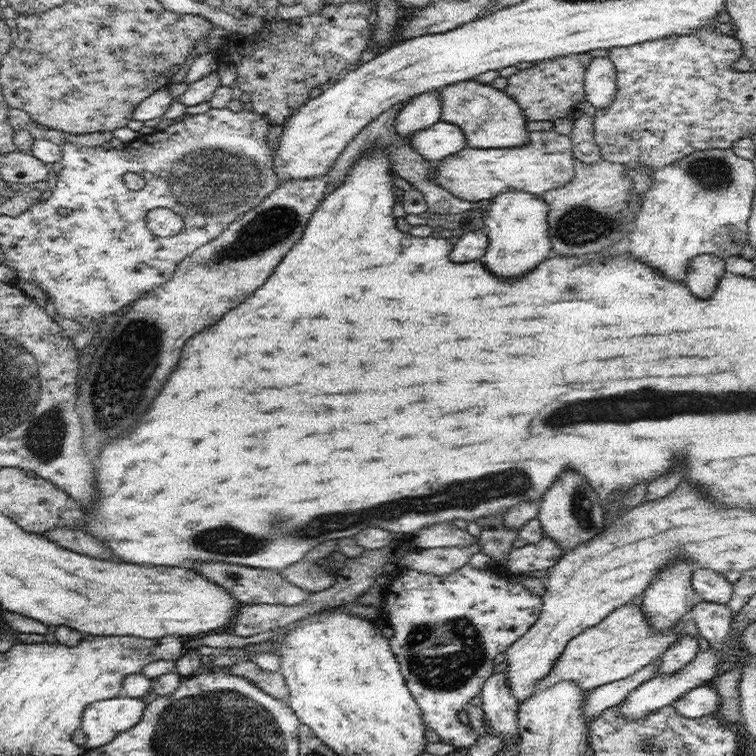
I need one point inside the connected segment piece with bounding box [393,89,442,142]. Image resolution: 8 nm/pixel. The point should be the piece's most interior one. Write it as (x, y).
(424, 110)

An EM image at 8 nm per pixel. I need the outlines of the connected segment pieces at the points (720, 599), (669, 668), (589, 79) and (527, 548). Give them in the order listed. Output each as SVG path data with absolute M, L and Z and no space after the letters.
M697 565L692 573L691 585L706 602L727 604L733 593L733 584L723 574Z
M680 635L661 656L656 675L670 674L679 671L692 662L699 654L698 639L694 635Z
M609 56L594 57L585 72L585 98L596 109L606 108L617 91L617 72Z
M547 534L538 544L527 544L522 548L513 548L507 556L503 569L512 574L543 575L554 566L564 554L561 546Z

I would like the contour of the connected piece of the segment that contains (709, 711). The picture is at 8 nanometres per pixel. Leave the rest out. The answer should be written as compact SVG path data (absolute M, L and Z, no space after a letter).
M700 684L676 699L672 705L682 716L694 719L715 715L720 704L721 700L717 690Z

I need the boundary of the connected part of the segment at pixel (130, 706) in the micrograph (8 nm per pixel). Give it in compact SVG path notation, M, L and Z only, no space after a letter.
M125 695L88 705L81 720L87 738L84 746L89 750L112 742L117 734L140 722L144 709L142 698Z

